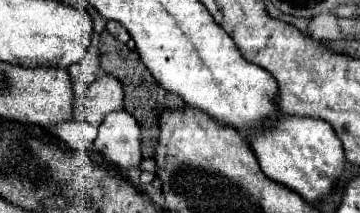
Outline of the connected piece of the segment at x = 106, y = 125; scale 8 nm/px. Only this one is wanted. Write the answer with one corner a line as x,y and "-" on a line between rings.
126,110
108,114
98,128
94,148
118,168
140,170
142,162
142,134
140,124

